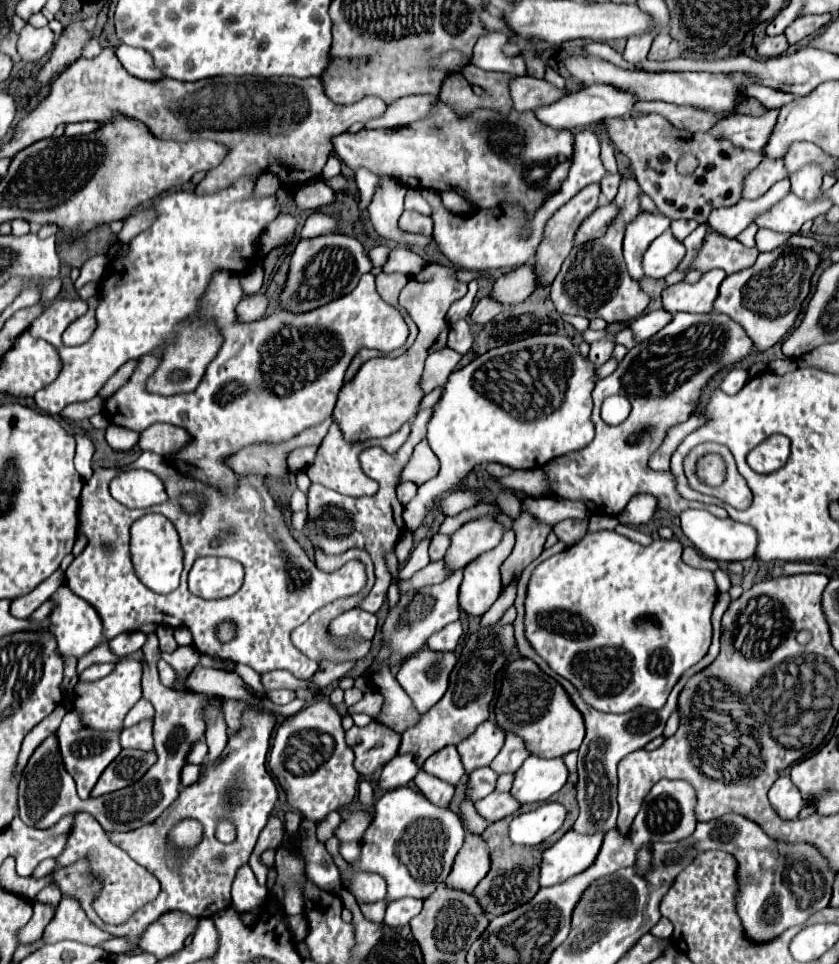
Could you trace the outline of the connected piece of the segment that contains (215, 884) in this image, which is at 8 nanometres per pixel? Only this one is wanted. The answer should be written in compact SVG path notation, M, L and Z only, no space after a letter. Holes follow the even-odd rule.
M254 709L246 711L244 727L236 735L230 735L220 763L204 765L200 781L190 787L184 787L180 791L180 797L176 799L176 803L172 803L172 807L168 807L168 811L164 811L164 815L160 815L150 825L144 825L144 827L128 831L128 833L122 833L122 831L108 833L108 839L114 845L124 849L138 865L146 867L162 885L160 895L152 903L148 903L140 913L136 913L128 923L106 925L96 915L96 911L92 909L92 903L96 897L98 883L96 883L96 879L90 877L90 869L84 859L76 861L74 865L52 871L44 879L20 877L10 869L10 867L14 867L12 861L6 861L6 889L20 897L34 899L42 887L46 887L50 881L56 881L64 895L74 895L80 899L88 919L94 925L98 925L102 931L106 931L114 937L124 937L132 947L138 947L140 935L146 931L146 927L168 911L184 911L194 917L208 917L206 913L216 913L224 907L230 907L230 885L234 881L234 875L240 865L248 863L248 859L256 847L258 835L264 829L264 825L274 809L274 803L278 799L276 783L266 769L266 755L268 755L268 747L270 747L272 729L274 729L274 715L270 711L254 711ZM184 817L194 817L204 825L204 839L196 849L192 849L186 855L184 861L176 863L176 861L168 859L168 853L164 851L164 839L168 835L168 829ZM220 817L228 817L236 823L238 837L230 845L224 845L214 837L216 821Z

